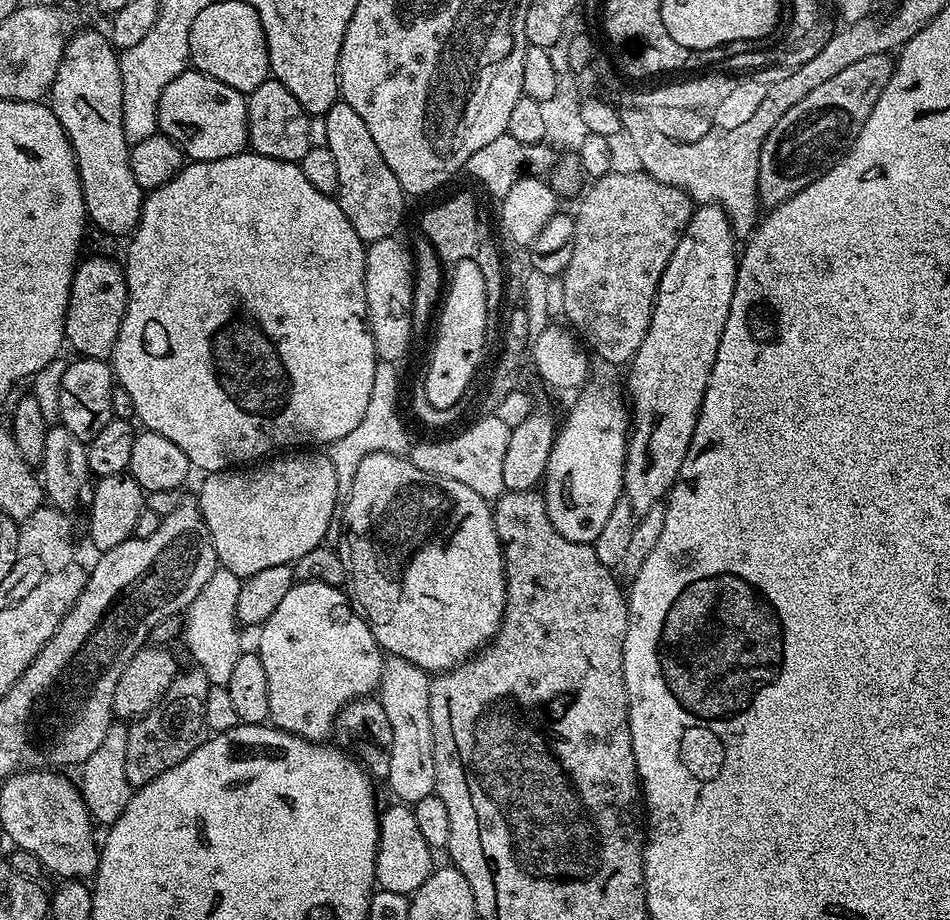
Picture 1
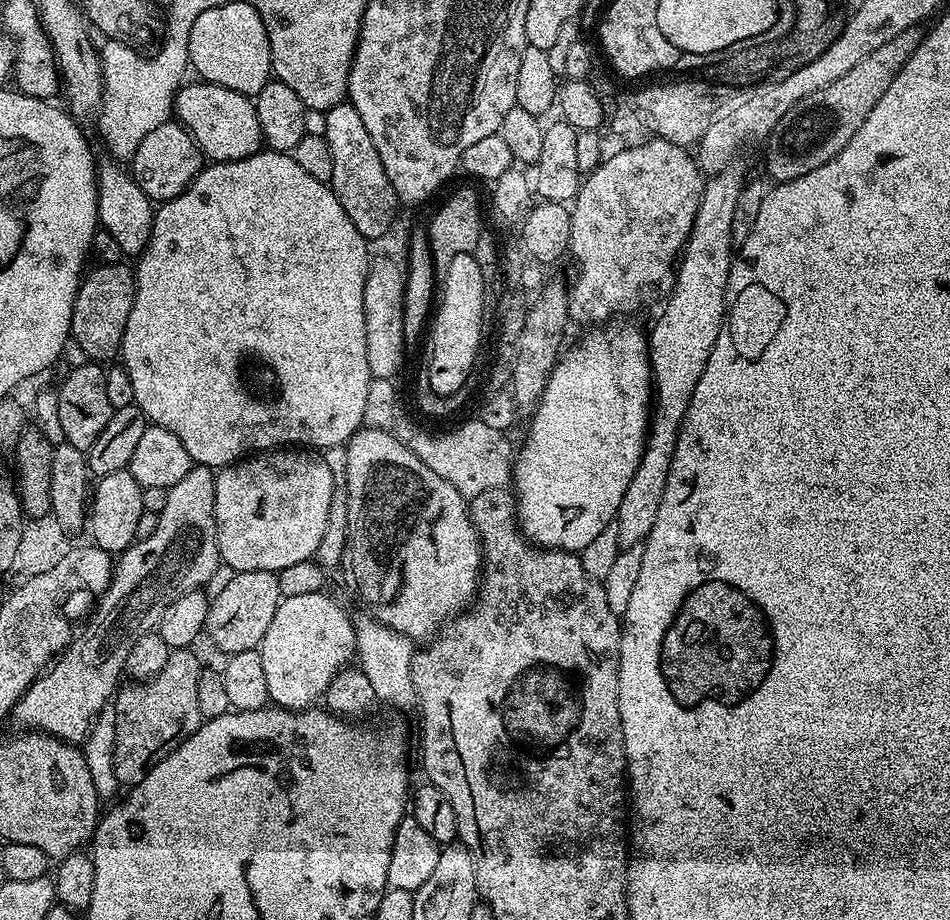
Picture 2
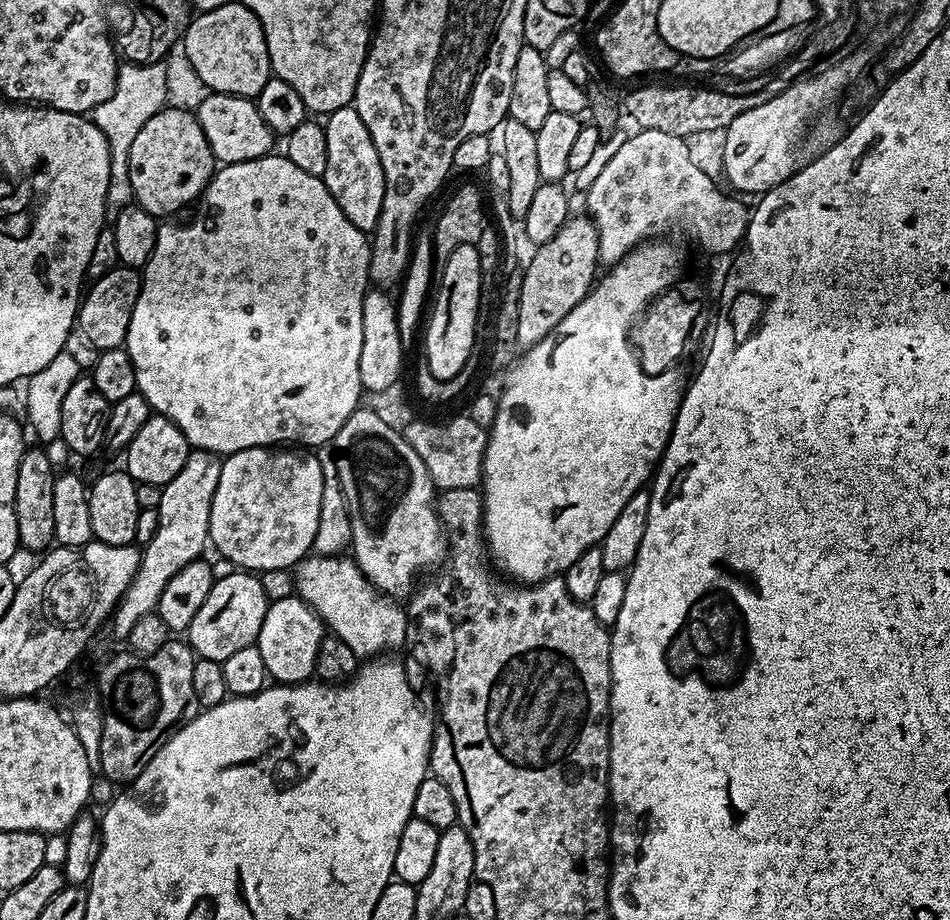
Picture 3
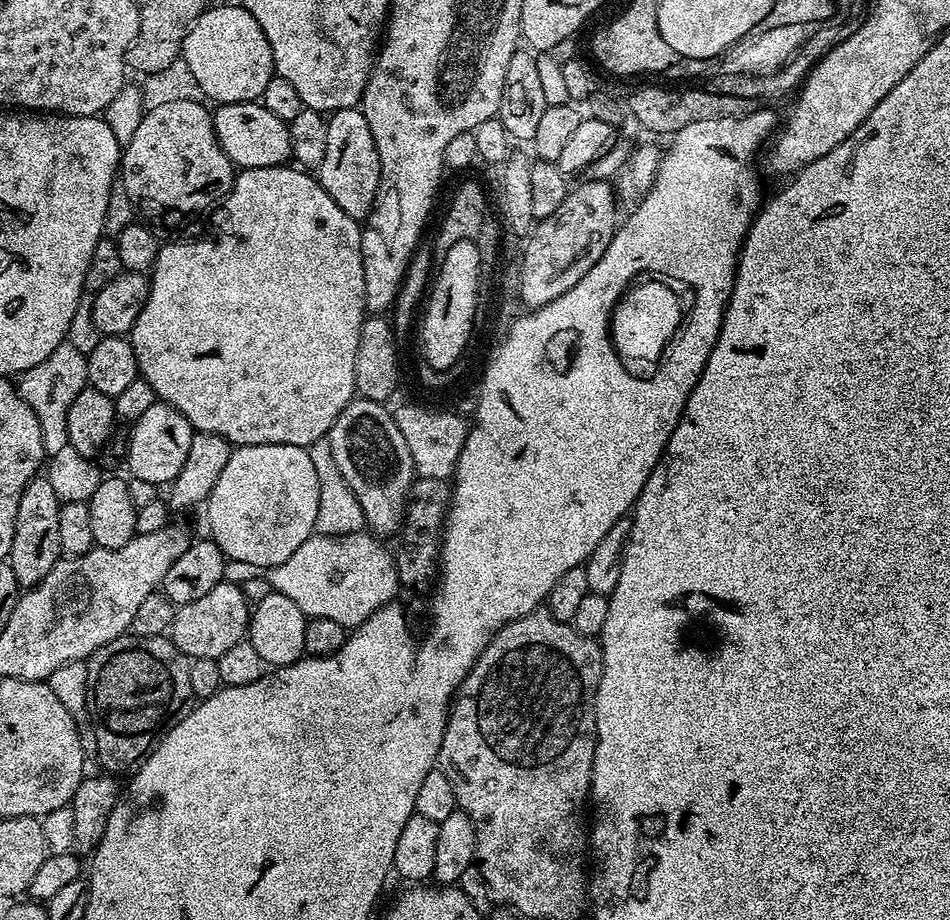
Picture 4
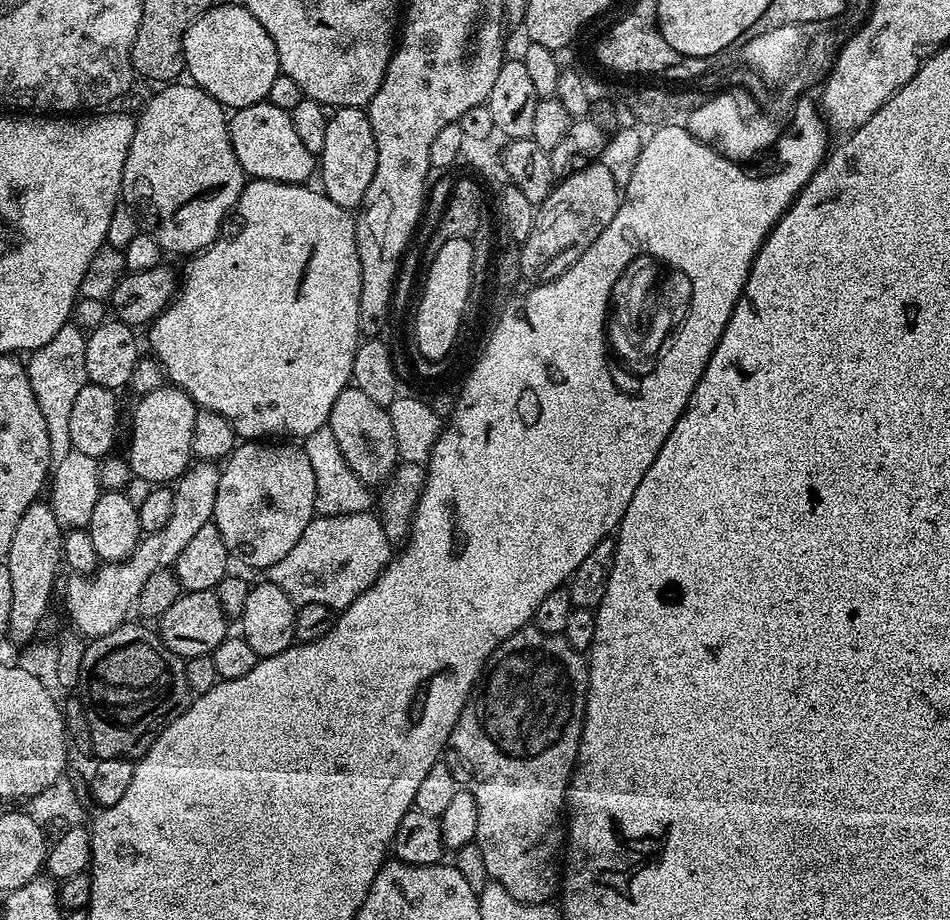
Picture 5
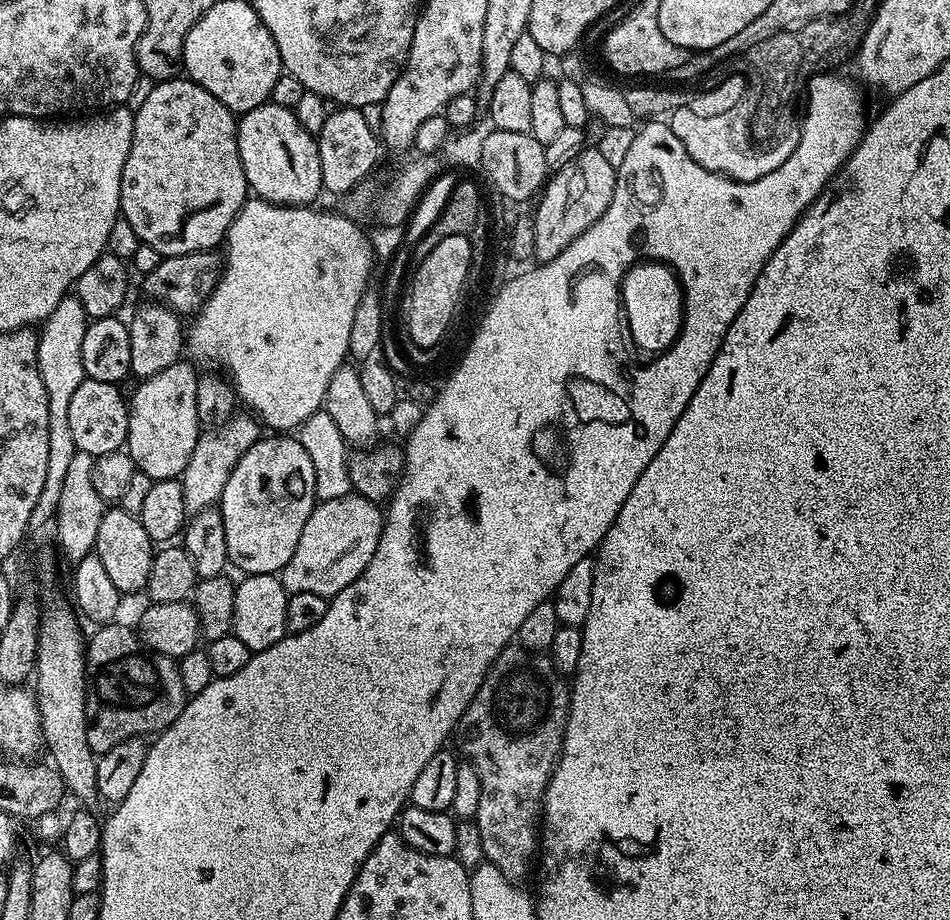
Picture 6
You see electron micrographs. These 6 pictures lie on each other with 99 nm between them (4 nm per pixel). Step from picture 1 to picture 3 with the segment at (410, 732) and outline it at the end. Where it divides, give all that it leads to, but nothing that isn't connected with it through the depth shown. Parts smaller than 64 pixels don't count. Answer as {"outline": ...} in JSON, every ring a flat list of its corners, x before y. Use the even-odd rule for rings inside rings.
{"outline":[[309,554,298,565,298,595,319,615,331,635,342,638,357,658,376,658,387,648,396,648,410,636,410,617,395,599,384,595,362,574,347,555]]}

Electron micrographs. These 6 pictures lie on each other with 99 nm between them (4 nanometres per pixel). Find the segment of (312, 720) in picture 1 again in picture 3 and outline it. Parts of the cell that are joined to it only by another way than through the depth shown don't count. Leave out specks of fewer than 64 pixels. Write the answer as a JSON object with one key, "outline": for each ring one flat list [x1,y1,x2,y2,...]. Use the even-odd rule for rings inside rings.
{"outline":[[293,594,269,603,255,646,266,661,268,675,275,683,302,684,313,679,318,650,325,635,326,629,320,615,299,595]]}

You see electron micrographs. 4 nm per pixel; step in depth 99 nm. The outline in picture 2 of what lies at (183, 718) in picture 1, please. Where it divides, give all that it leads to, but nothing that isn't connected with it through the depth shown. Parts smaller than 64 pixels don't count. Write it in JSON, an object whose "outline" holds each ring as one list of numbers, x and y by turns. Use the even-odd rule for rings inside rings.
{"outline":[[186,648,169,651,166,666,162,666,158,674,143,682,124,682,117,687,114,693,117,736,114,738,113,768,120,786,142,782,142,778,146,778,148,771,157,762,169,756,183,740,190,738,200,728,202,717,198,710,198,674,202,661,194,653]]}

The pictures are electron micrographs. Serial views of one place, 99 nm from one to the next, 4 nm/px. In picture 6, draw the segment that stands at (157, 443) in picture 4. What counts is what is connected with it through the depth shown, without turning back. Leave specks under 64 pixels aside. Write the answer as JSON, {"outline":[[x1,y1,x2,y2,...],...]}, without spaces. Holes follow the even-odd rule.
{"outline":[[177,362,148,380,139,381,128,406,128,442,126,451,135,467,153,480,175,480,183,477,186,462,194,454,196,439,202,431,198,422,195,372,185,362]]}

